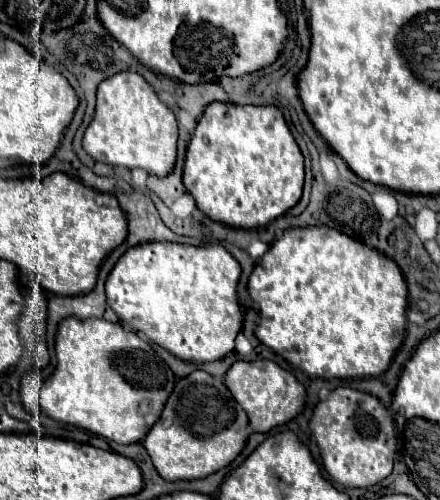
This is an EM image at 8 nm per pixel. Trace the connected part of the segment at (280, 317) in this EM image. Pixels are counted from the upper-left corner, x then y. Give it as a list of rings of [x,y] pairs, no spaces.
[[[325,225],[287,229],[257,261],[247,293],[259,305],[255,337],[313,377],[379,377],[405,337],[407,287],[399,267]]]

